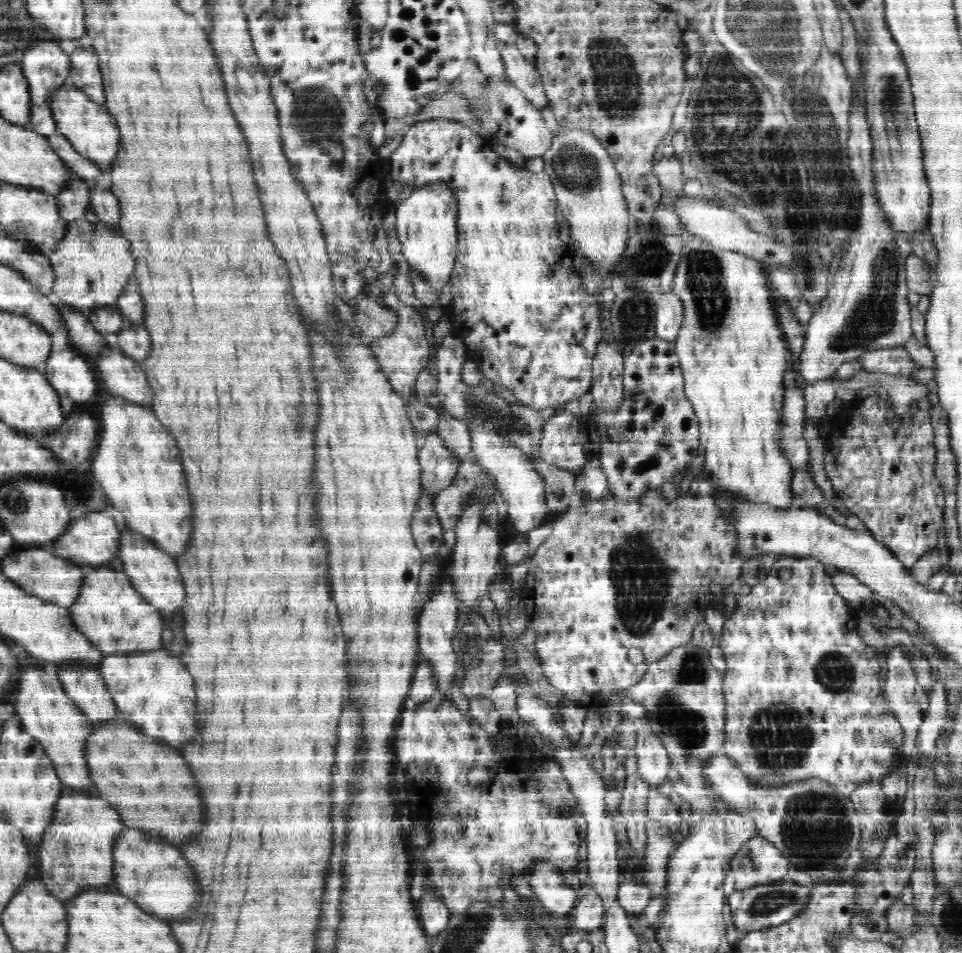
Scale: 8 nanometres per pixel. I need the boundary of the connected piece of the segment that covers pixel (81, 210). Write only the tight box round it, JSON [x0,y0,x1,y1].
[55,179,91,223]

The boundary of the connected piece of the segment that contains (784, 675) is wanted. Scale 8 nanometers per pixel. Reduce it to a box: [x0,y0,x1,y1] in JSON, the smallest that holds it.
[720,557,902,797]

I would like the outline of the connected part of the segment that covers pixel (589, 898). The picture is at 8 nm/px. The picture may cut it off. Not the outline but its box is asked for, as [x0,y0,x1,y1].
[572,885,604,932]

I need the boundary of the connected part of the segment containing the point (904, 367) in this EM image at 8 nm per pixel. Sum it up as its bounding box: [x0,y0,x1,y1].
[858,346,918,375]

